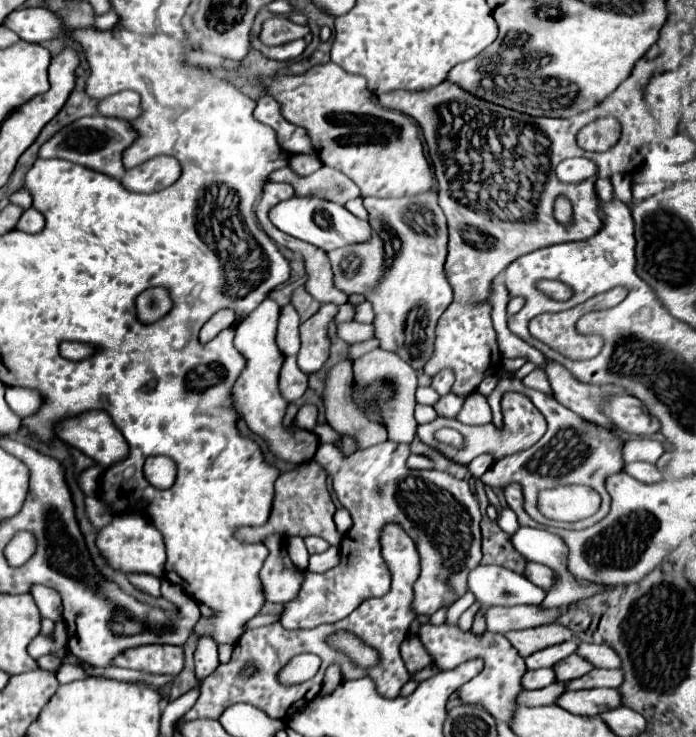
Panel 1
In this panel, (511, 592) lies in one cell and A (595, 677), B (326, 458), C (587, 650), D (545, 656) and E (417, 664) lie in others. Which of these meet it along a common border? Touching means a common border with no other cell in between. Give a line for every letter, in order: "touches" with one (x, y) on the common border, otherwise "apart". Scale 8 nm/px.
A: apart
B: touches (468, 575)
C: apart
D: apart
E: apart

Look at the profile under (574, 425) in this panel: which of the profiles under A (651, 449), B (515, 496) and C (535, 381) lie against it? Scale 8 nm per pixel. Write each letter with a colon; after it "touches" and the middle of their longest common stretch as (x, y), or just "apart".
A: touches (621, 454)
B: touches (520, 486)
C: touches (534, 388)

